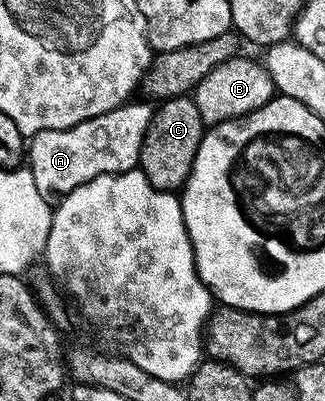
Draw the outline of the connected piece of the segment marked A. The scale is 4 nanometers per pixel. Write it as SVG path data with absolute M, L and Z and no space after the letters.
M129 102L116 111L86 121L69 131L44 131L30 143L30 170L46 197L63 197L103 175L124 175L140 166L140 154L153 108L147 102Z

